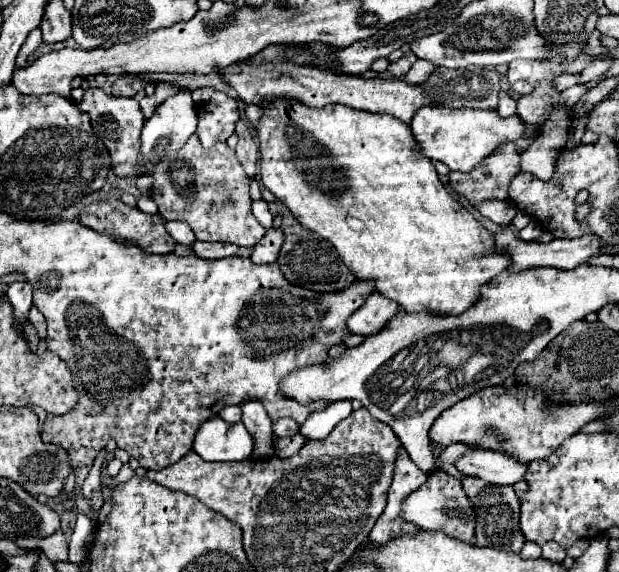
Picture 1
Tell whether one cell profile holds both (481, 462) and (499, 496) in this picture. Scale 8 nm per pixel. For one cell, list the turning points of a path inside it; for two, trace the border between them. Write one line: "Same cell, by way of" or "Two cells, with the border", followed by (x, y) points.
Two cells, with the border (463, 476), (479, 477), (480, 479), (486, 481), (486, 483), (491, 483), (492, 485), (512, 486)

